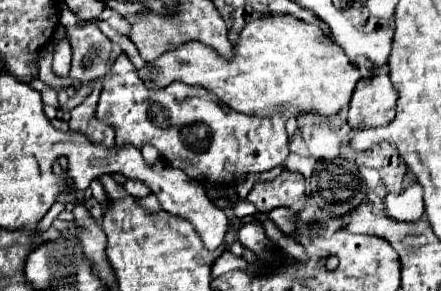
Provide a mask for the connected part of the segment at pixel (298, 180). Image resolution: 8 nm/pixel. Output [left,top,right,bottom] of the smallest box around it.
[248,170,304,212]

